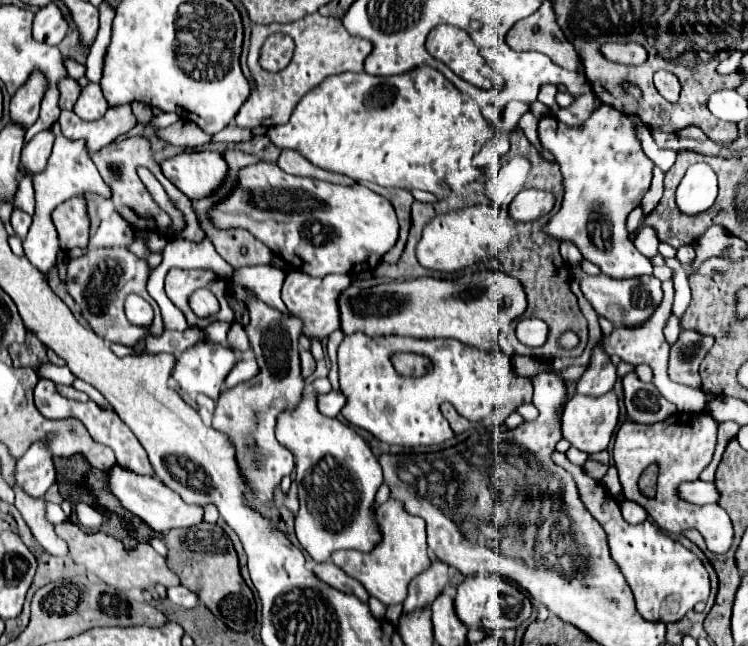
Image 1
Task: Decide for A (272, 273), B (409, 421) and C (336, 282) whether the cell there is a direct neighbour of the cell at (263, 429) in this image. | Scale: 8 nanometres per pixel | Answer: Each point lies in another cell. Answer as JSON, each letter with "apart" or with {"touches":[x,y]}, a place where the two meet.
{"A":{"touches":[273,307]},"B":"apart","C":{"touches":[301,322]}}

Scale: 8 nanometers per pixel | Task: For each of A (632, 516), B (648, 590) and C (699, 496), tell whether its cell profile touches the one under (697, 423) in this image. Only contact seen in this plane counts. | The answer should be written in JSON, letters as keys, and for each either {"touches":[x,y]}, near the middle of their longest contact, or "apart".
{"A":{"touches":[640,505]},"B":{"touches":[657,525]},"C":{"touches":[689,501]}}

